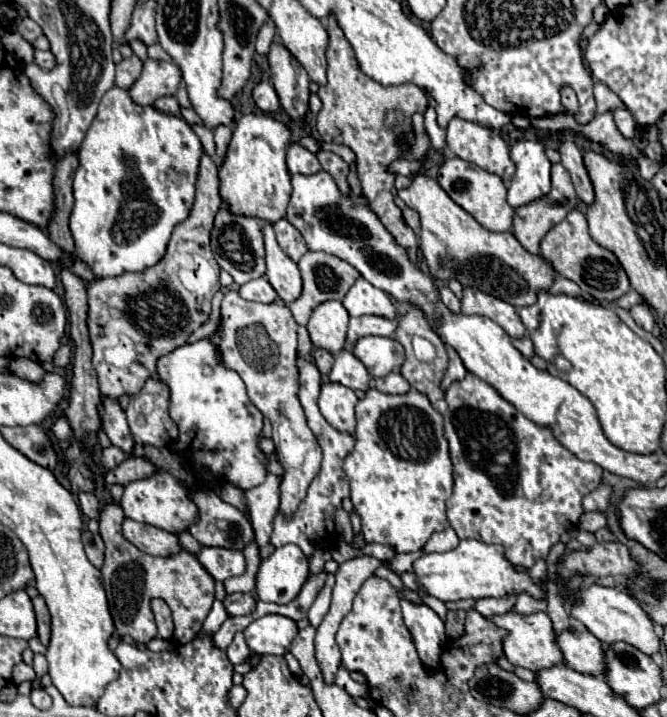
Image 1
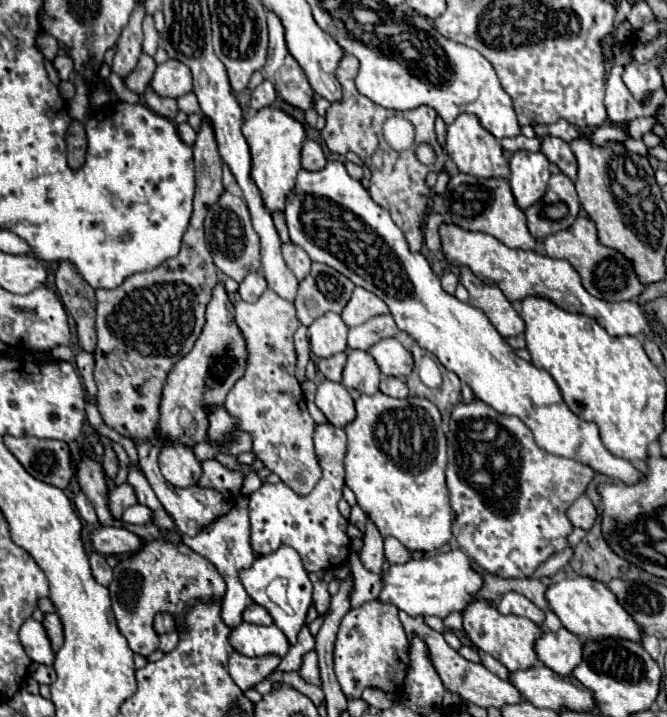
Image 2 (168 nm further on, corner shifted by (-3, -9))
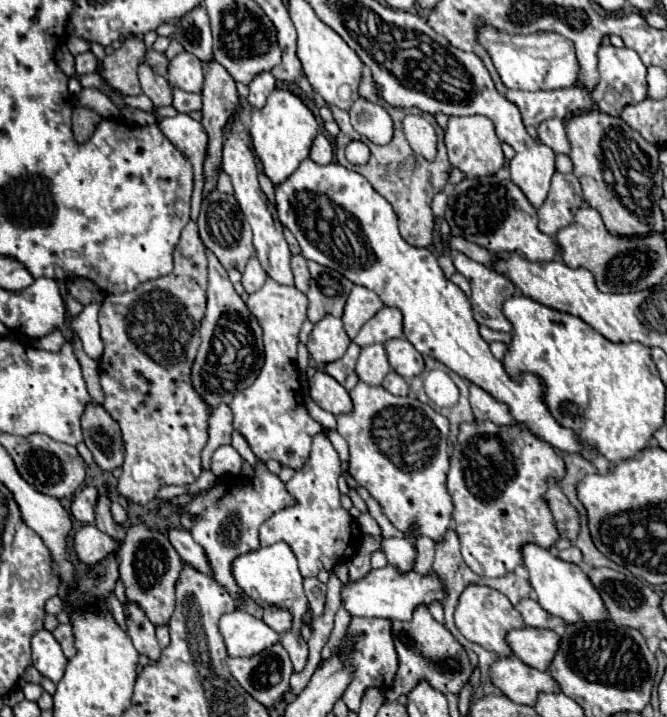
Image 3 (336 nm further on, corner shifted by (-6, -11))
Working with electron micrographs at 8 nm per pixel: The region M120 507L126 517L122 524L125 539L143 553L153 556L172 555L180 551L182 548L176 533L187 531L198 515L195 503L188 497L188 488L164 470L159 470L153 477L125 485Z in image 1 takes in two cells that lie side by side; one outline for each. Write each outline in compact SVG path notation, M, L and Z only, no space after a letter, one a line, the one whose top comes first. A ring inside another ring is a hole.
M159 470L153 477L132 481L125 485L120 507L126 518L153 525L174 534L187 531L198 515L195 503L188 497L188 488L164 470Z
M126 518L123 520L122 532L127 541L149 555L172 555L182 549L176 534L158 529L153 525L134 521L134 519Z

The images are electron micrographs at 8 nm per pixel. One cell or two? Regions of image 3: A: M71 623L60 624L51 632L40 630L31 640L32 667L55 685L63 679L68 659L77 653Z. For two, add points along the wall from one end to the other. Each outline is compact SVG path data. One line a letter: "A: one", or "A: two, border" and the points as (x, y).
A: two, border (52, 632), (54, 639), (68, 658)

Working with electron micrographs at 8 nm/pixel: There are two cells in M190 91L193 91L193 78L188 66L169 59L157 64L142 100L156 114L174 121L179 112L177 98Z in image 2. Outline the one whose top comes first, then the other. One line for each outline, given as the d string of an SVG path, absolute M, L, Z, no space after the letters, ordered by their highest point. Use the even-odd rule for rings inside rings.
M169 59L157 64L149 86L158 96L177 99L193 91L193 78L188 66Z
M149 85L143 94L142 100L144 100L144 103L150 110L160 114L160 116L164 116L164 118L168 118L170 121L174 121L176 114L179 112L177 99L158 96L151 90Z

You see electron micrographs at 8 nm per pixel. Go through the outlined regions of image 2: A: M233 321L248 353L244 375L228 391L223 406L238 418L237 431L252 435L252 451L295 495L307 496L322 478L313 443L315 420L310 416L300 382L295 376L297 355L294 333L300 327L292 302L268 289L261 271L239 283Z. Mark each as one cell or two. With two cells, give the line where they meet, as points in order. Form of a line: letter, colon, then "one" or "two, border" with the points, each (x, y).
A: two, border (267, 289), (253, 302), (238, 298)

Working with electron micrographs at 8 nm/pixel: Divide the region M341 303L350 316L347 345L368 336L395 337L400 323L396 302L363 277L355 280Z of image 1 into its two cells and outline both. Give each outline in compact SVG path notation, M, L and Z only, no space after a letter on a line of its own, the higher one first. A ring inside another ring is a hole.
M361 276L355 280L341 303L350 317L362 317L362 315L380 315L387 319L399 317L396 302L391 296Z
M362 315L362 317L350 317L347 328L347 345L353 346L363 337L380 336L395 337L400 318L387 319L380 315Z

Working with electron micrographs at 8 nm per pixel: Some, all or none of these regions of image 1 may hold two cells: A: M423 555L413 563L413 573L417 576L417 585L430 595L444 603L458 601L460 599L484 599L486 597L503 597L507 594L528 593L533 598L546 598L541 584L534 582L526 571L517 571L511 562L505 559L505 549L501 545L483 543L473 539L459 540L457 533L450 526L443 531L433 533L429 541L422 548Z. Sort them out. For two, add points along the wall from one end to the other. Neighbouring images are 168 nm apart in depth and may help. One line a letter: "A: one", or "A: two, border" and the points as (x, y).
A: two, border (460, 540), (453, 548), (446, 551), (433, 551), (423, 554)

